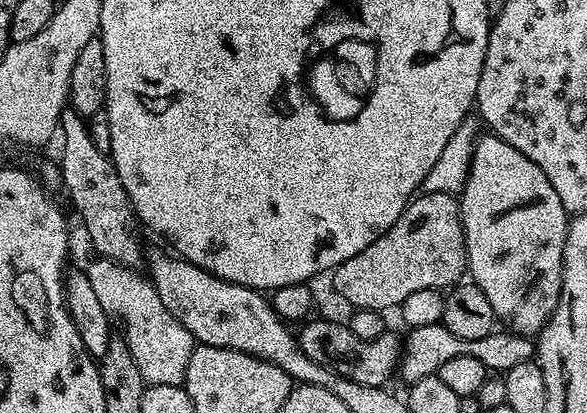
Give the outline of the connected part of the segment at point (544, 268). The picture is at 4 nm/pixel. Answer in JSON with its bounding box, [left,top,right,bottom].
[460,134,568,336]

